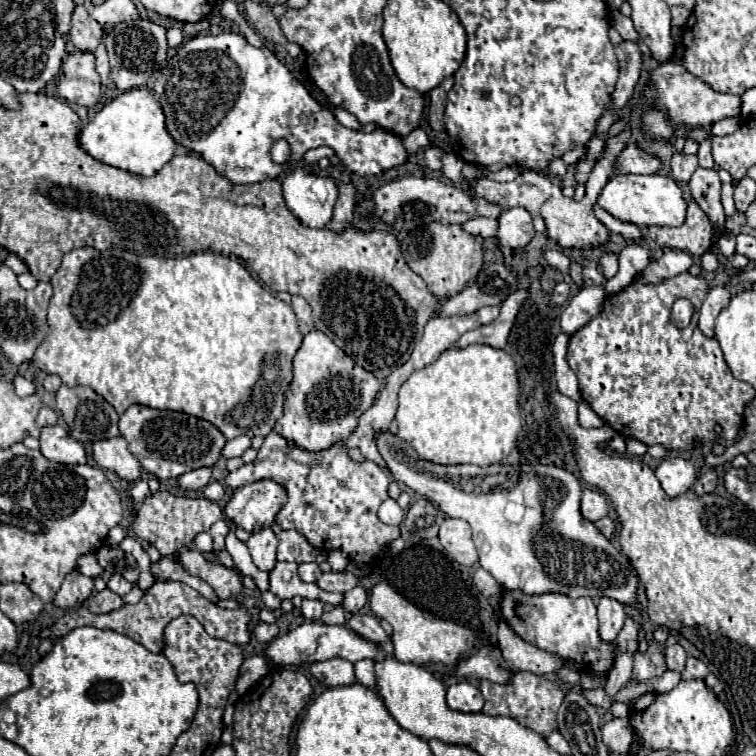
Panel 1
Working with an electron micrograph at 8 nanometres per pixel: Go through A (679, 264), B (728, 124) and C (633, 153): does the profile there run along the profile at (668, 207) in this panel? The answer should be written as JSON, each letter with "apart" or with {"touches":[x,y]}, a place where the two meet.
{"A":"apart","B":"apart","C":{"touches":[644,174]}}

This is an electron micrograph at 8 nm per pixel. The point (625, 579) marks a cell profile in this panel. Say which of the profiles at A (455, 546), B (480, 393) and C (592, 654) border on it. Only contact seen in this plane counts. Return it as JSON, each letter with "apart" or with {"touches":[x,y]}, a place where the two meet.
{"A":{"touches":[471,533]},"B":{"touches":[438,462]},"C":{"touches":[549,593]}}

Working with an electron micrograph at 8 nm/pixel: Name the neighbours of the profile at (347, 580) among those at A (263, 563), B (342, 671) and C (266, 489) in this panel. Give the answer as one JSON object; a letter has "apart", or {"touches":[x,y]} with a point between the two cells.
{"A":"apart","B":"apart","C":"apart"}

